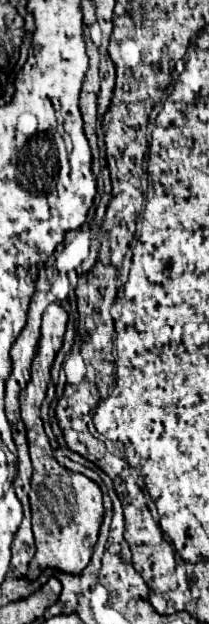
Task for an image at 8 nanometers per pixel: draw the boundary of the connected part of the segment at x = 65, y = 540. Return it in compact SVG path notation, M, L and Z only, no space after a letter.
M50 304L42 314L42 330L38 340L38 350L32 362L32 378L28 386L20 395L21 419L24 420L28 446L30 446L30 458L34 466L32 474L32 490L30 490L30 508L32 508L32 530L36 538L36 554L30 560L28 578L36 580L36 576L52 566L62 572L78 574L86 568L92 556L92 548L98 538L98 530L104 518L104 506L102 506L102 492L96 482L86 478L84 474L72 472L64 466L60 466L52 454L52 448L48 444L48 436L42 426L40 418L40 406L46 396L46 384L50 380L50 368L54 362L56 352L62 346L64 330L66 330L68 314L60 304Z

